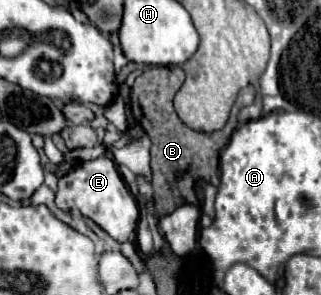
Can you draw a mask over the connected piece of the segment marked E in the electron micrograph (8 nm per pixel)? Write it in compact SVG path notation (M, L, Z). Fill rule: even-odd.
M101 156L93 162L83 162L79 168L61 178L57 190L57 206L63 210L79 210L83 216L99 224L117 242L129 242L135 236L139 204L125 186L115 162L107 156Z

